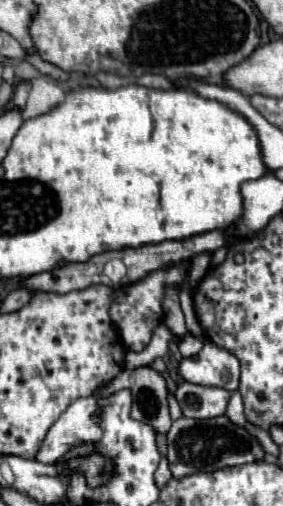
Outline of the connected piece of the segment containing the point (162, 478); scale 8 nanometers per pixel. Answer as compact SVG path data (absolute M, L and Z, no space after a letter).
M163 458L161 464L159 464L159 468L157 468L157 472L155 472L155 484L157 484L159 488L165 488L165 484L167 484L169 480L171 480L171 472L169 472L167 460Z

